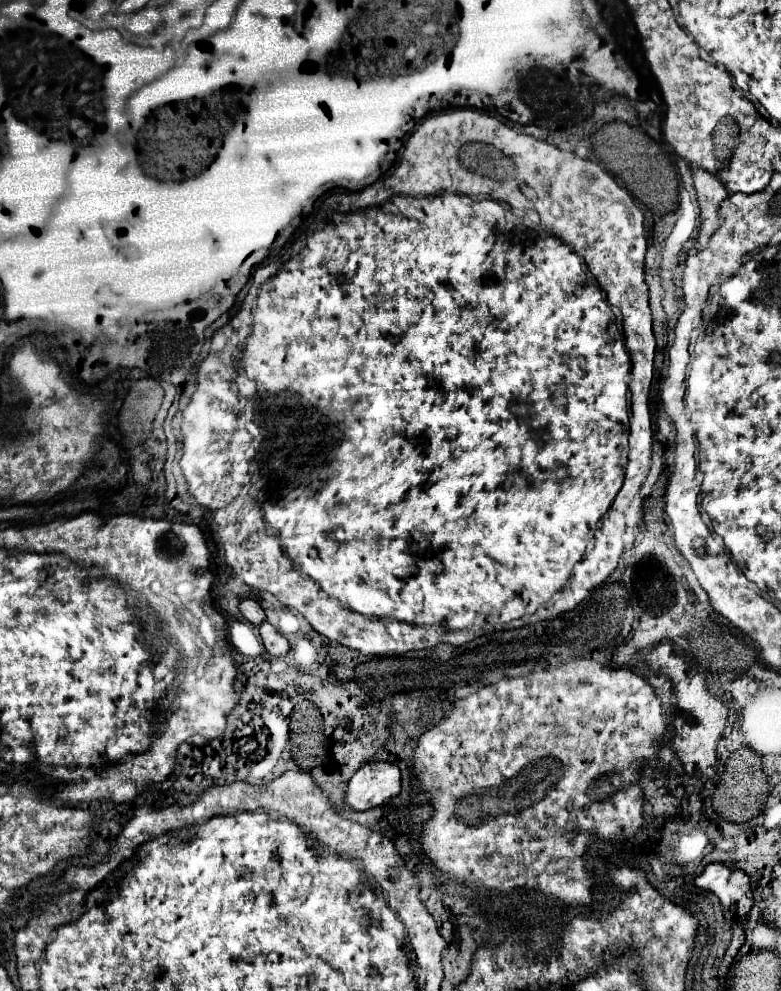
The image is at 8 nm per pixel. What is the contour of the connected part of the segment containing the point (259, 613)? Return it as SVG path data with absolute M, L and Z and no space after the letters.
M246 598L246 600L240 602L240 612L254 626L260 626L266 620L266 614L264 614L262 606L256 600L250 600L250 598Z

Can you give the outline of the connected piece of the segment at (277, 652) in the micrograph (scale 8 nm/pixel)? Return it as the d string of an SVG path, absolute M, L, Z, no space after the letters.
M264 622L260 626L260 636L262 636L262 644L268 650L268 654L272 654L276 658L282 658L290 652L290 642L272 624Z

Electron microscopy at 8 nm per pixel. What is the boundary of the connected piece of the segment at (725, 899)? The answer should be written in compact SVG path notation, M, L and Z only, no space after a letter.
M712 862L696 878L696 886L712 890L720 898L726 914L746 918L752 908L750 876L740 868L730 868L722 862Z

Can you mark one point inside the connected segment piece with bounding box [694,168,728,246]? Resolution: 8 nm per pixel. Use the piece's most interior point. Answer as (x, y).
(711, 190)

